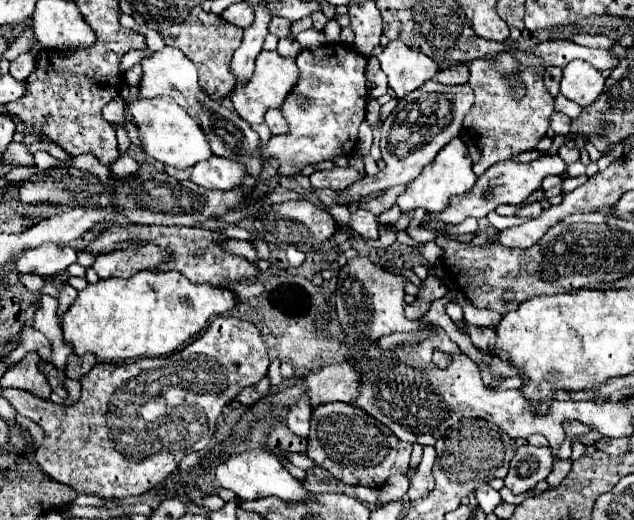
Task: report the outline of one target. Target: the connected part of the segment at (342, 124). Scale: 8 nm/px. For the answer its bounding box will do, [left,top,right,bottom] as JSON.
[259,45,369,175]

